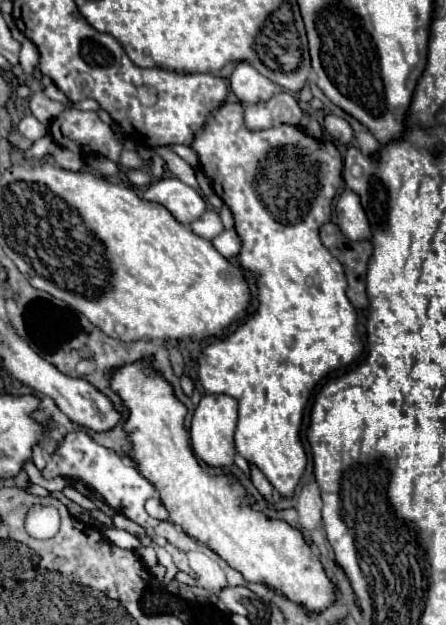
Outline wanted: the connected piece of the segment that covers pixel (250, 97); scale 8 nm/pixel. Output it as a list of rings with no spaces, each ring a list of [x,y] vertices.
[[[239,62],[233,70],[233,74],[229,76],[229,86],[233,90],[233,94],[243,102],[243,104],[251,104],[251,102],[263,102],[269,100],[275,92],[277,86],[265,78],[263,74],[259,74],[253,66],[249,66],[247,62]]]

